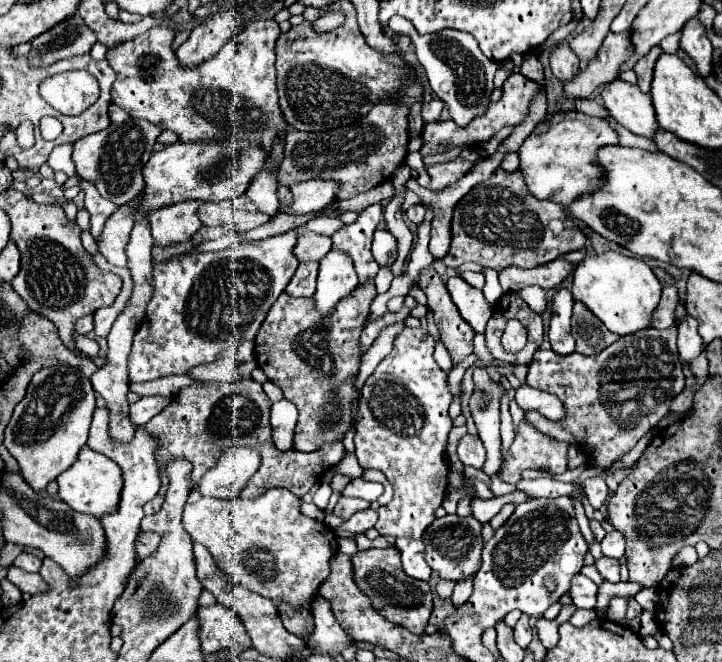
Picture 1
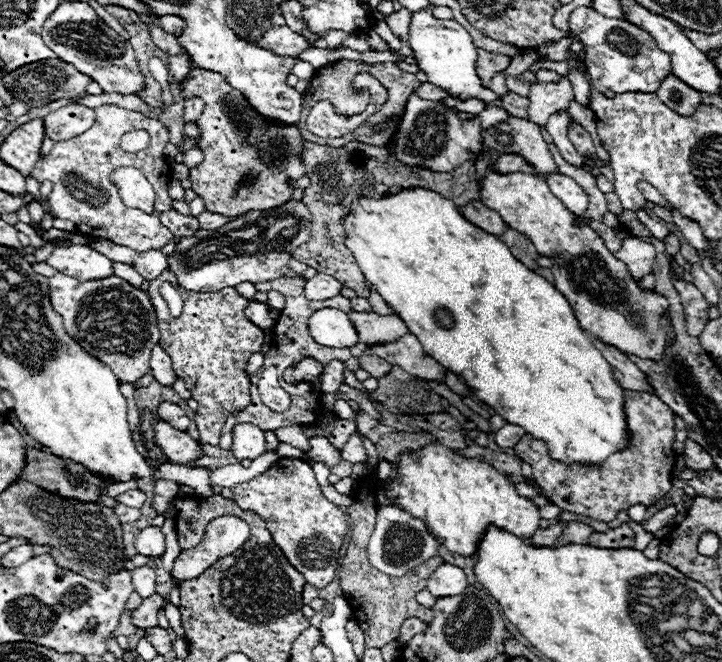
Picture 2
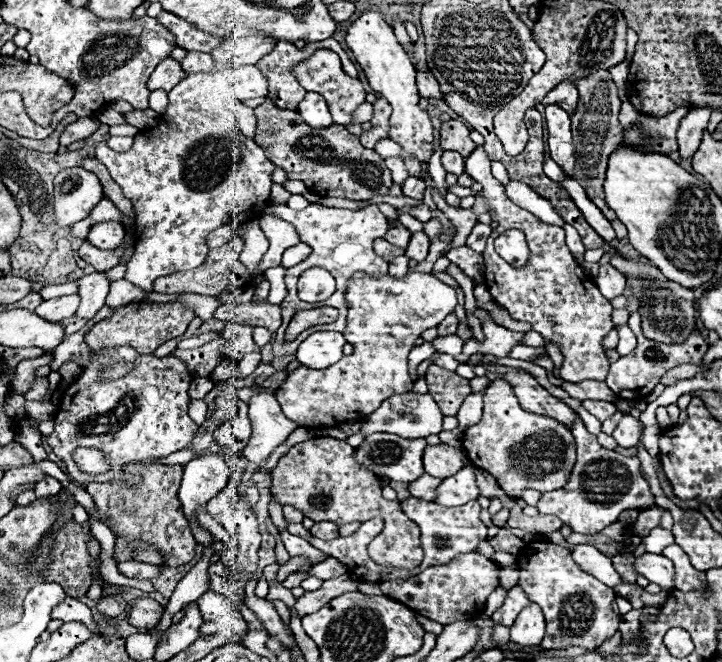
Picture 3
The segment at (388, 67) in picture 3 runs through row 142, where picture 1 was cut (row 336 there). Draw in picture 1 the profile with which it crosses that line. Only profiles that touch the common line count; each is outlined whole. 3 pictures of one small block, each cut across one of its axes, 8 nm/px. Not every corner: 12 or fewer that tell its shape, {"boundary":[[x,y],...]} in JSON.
{"boundary":[[404,328],[364,382],[356,458],[394,498],[382,536],[420,538],[448,486],[448,374]]}

